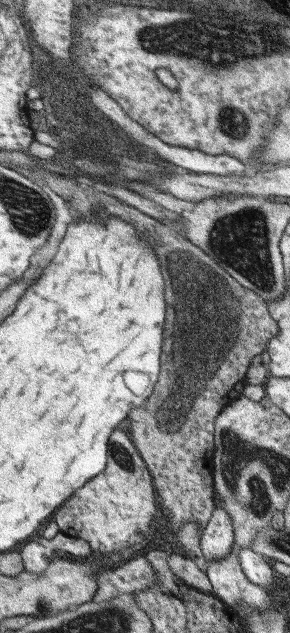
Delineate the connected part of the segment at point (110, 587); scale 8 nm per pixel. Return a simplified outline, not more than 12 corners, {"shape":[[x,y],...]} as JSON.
{"shape":[[145,556],[97,575],[93,600],[133,594],[155,583]]}

